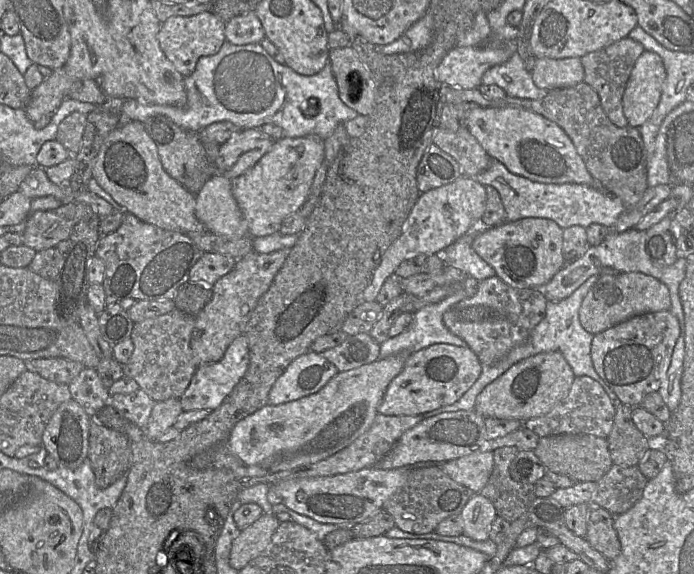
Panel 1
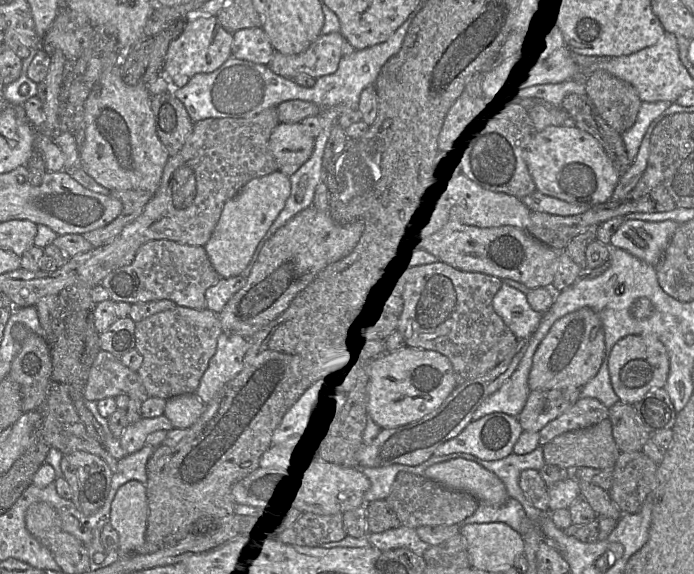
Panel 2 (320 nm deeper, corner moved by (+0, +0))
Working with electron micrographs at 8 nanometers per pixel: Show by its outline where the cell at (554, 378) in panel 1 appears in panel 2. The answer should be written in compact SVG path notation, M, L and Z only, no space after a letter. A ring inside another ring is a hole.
M582 308L557 320L538 345L528 376L530 391L581 388L599 371L605 356L604 330L596 312Z

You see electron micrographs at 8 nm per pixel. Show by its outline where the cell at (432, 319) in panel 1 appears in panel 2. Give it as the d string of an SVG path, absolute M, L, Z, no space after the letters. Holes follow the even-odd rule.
M505 283L494 295L492 306L519 341L529 340L542 319L542 314L531 308L524 293Z

